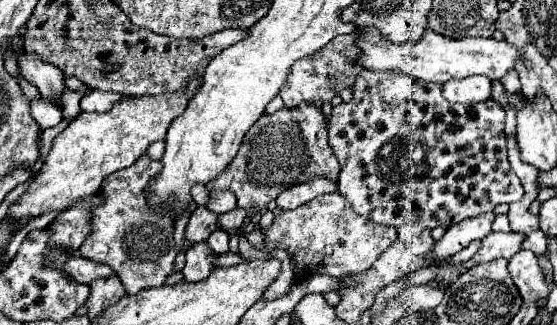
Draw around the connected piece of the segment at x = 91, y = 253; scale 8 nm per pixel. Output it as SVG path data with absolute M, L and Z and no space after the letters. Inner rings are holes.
M144 154L130 168L106 178L98 192L102 202L92 208L90 234L80 246L80 256L110 266L128 294L138 294L142 288L162 286L172 272L178 252L172 238L172 212L158 212L146 200L146 188L150 186L150 180L160 174L160 170L162 162Z

